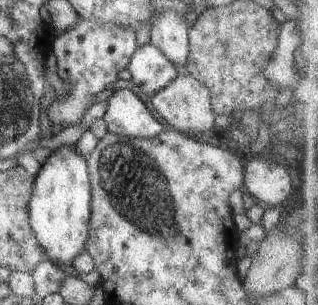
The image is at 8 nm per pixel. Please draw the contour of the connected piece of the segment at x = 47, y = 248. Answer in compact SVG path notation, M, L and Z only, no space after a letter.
M67 145L60 146L50 152L40 165L33 178L32 194L28 205L28 216L31 229L37 241L54 264L70 265L71 260L83 250L87 237L90 218L91 186L88 178L87 162L78 151Z

